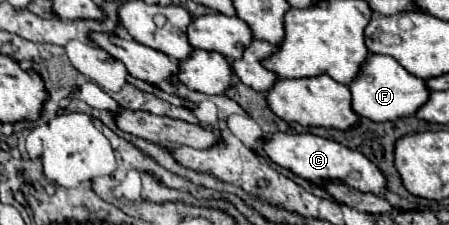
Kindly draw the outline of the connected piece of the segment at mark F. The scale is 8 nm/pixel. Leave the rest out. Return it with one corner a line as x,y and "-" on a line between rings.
370,53
366,63
362,65
360,77
350,83
352,91
352,109
370,121
394,121
400,117
414,115
418,107
430,99
430,91
426,91
426,81
410,75
394,57

